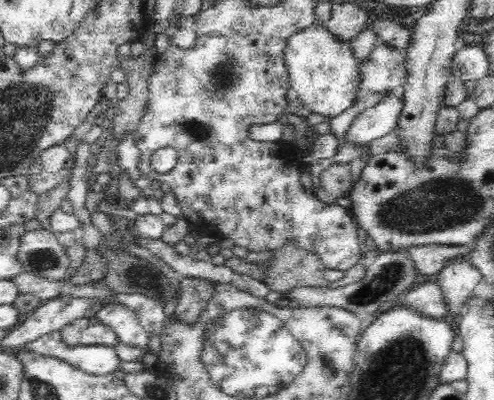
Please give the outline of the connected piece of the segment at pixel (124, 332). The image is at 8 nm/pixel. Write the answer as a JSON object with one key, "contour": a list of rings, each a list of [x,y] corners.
{"contour":[[[106,302],[97,307],[96,318],[113,330],[120,343],[138,348],[148,347],[148,333],[141,327],[136,312],[121,303]]]}

